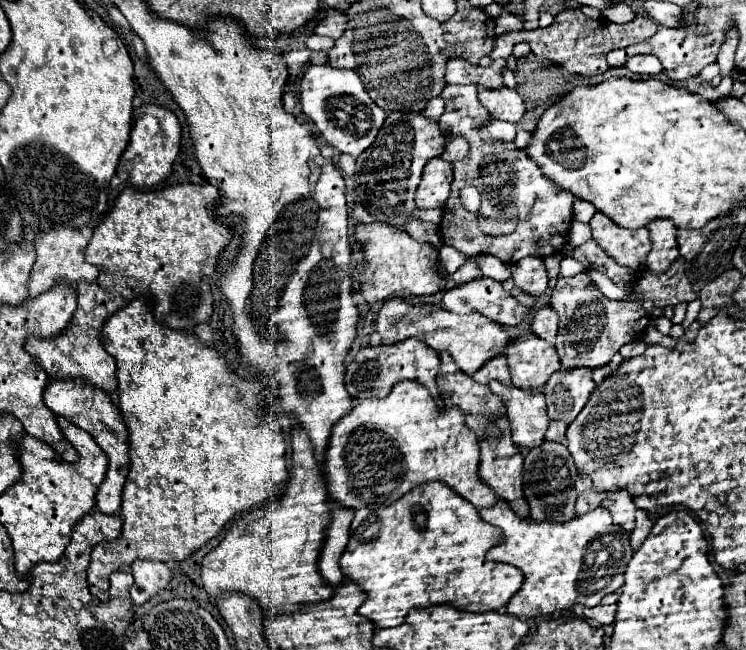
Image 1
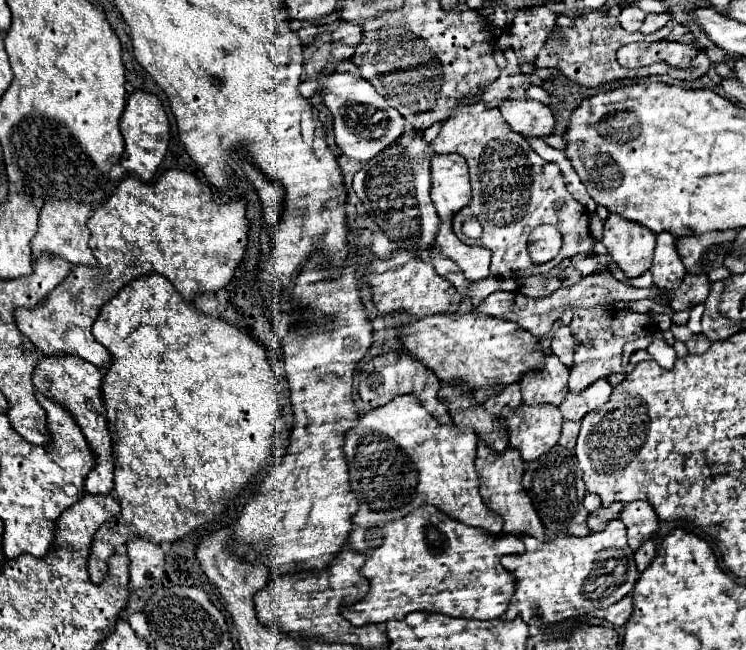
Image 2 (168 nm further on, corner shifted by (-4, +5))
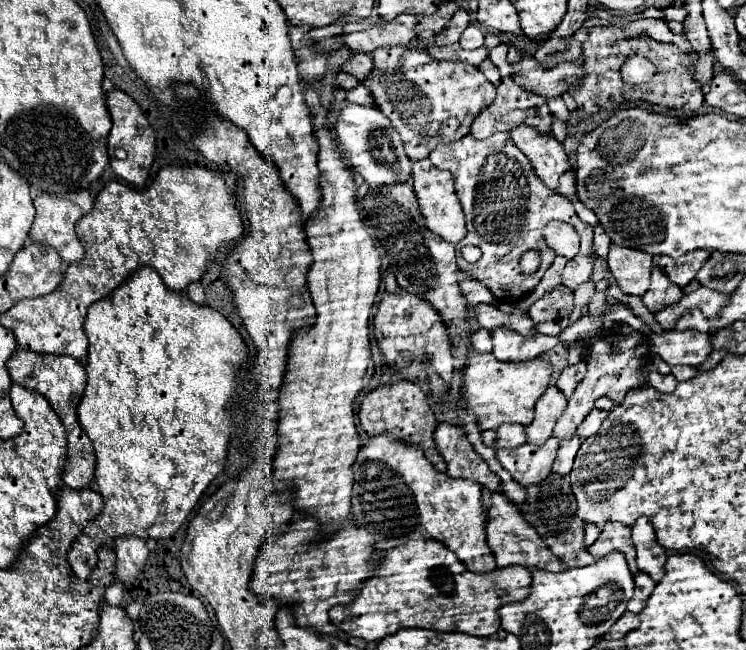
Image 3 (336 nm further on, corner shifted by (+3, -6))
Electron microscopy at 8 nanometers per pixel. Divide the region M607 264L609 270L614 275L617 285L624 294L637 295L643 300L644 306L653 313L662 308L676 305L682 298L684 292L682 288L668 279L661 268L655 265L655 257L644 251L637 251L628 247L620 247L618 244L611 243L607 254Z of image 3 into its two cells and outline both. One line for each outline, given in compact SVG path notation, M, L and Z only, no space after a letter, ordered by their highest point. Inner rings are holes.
M611 243L606 258L609 270L624 294L641 297L648 291L655 257Z
M654 265L650 286L641 298L644 306L653 313L671 304L676 305L684 294L682 291L682 288L677 287L677 284L673 284L668 276L665 276L661 268Z

